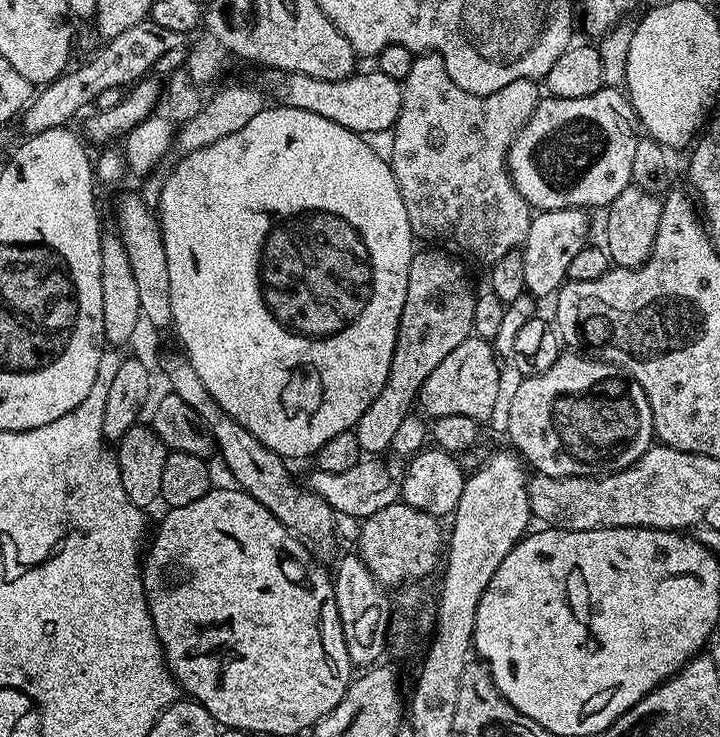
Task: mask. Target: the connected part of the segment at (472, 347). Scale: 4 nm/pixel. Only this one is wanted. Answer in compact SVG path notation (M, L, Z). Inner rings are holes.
M473 334L462 342L462 346L454 346L432 373L424 379L418 391L423 415L428 418L449 416L450 414L466 414L478 422L488 416L496 408L496 399L500 396L500 368L498 357L489 341Z

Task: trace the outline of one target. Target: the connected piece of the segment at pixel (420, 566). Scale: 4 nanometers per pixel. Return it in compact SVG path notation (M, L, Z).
M393 502L363 517L361 524L364 525L360 528L358 554L381 586L400 584L411 576L424 576L435 568L437 571L446 548L446 532L440 529L441 521L429 512L403 502Z

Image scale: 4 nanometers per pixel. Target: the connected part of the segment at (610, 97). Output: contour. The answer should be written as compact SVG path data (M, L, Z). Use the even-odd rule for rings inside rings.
M605 86L586 98L548 96L541 99L540 105L530 116L526 126L522 126L508 151L508 172L518 194L526 198L529 208L541 212L557 212L559 208L607 209L614 198L618 198L618 194L622 194L622 190L632 184L634 146L638 139L635 120L636 111L632 109L632 101L620 88ZM582 118L588 120L588 126L580 126L580 132L596 132L596 136L600 138L610 138L606 146L606 150L610 148L610 152L606 152L600 162L594 162L594 172L588 172L584 176L576 192L560 192L556 172L578 148L574 142L570 142L570 138L574 138L572 134L576 134L578 122Z

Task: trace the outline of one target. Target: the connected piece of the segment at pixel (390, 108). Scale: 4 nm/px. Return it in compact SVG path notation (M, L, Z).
M379 70L371 71L364 74L354 72L346 79L338 80L322 80L287 73L281 77L281 101L289 108L310 110L311 113L330 118L332 122L363 136L370 135L370 132L386 132L395 125L400 113L403 87L389 75L382 74Z

